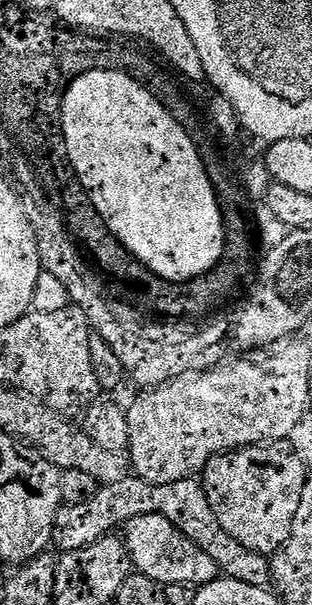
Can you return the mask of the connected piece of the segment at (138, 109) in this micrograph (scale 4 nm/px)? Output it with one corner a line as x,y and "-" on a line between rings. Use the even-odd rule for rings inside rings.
96,72
79,80
67,97
66,129
71,158
87,188
92,191
96,205
105,212
105,219
112,224
111,228
130,245
134,259
153,269
153,277
171,280
167,282
179,286
204,276
206,272
212,272
219,265
227,246
227,231
223,228
218,195
205,170
199,149
187,131
175,121
173,114
169,114
165,105
155,104
147,92
135,88
131,80
123,80
123,76
-
153,162
157,162
157,166
163,164
167,170
167,174
163,174
165,186
161,192
155,186
153,192
117,190
119,184
125,182
127,172
129,176
157,174
157,170
153,170
157,168

